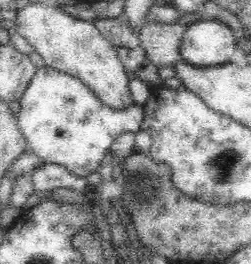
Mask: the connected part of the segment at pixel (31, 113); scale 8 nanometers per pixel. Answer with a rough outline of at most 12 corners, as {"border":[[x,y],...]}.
{"border":[[36,70],[17,125],[42,163],[84,177],[141,105],[114,109],[80,79]]}

